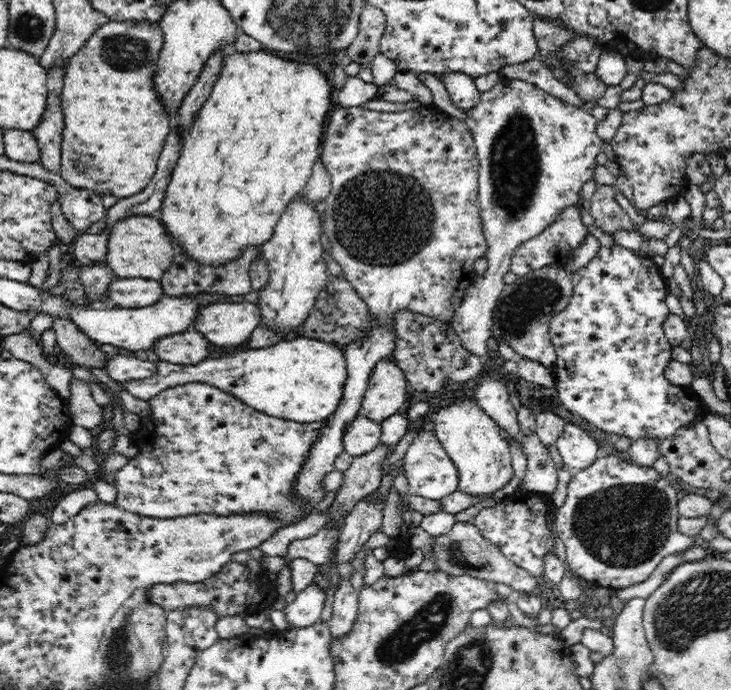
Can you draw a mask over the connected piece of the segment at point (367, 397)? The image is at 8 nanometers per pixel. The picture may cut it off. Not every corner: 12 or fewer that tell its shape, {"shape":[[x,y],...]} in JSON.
{"shape":[[378,361],[360,414],[379,423],[406,400],[403,370]]}

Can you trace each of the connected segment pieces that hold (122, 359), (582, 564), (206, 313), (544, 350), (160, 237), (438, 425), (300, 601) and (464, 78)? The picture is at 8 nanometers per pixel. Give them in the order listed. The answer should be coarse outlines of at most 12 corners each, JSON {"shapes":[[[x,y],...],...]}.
{"shapes":[[[110,354],[104,369],[116,382],[144,380],[158,363]],[[622,453],[573,471],[555,530],[617,590],[700,543],[670,477]],[[218,302],[198,310],[191,330],[225,348],[260,325],[256,303]],[[548,265],[503,286],[491,337],[550,367],[573,284]],[[160,219],[111,228],[105,262],[115,277],[159,281],[176,246]],[[473,396],[440,407],[433,433],[458,488],[492,494],[513,476],[498,423]],[[317,584],[298,592],[283,610],[290,626],[306,628],[320,621],[326,600]],[[469,74],[438,75],[450,99],[467,113],[480,91]]]}

